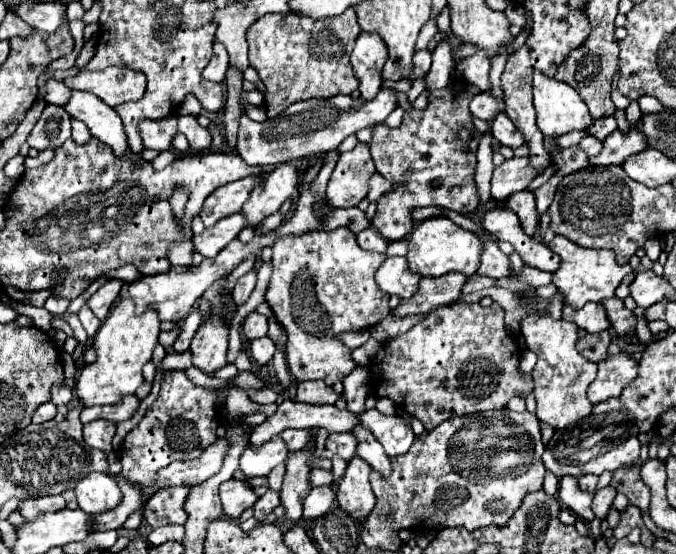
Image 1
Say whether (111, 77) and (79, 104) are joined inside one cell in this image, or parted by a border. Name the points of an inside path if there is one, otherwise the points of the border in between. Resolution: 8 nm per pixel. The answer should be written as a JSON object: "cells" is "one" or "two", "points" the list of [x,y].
{"cells":"two","points":[[73,91],[79,90],[82,92],[91,92],[92,94],[98,96],[98,98],[100,98],[102,102],[105,102],[108,106],[114,108]]}

